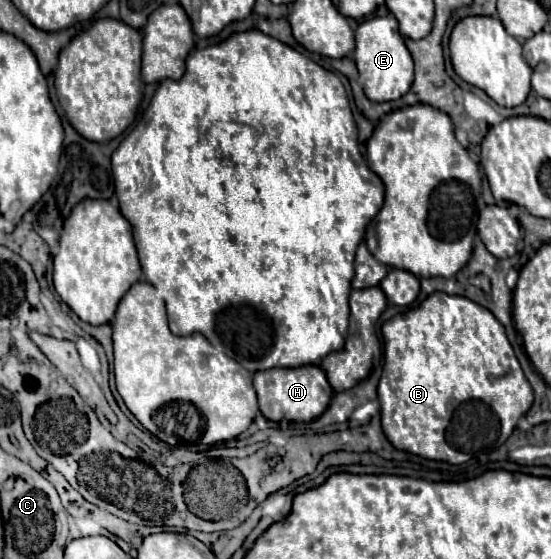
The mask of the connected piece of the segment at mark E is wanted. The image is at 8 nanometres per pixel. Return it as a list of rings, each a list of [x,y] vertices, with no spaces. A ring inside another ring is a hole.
[[[395,16],[385,18],[369,18],[359,24],[355,30],[355,64],[359,70],[359,82],[371,102],[389,102],[397,100],[409,92],[413,84],[413,58],[407,52],[407,46],[399,34]]]

